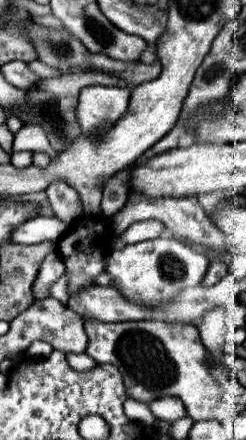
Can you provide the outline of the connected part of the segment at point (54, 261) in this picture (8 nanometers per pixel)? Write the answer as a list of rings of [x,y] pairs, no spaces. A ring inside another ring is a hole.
[[[56,251],[48,253],[46,259],[42,261],[38,279],[36,279],[36,283],[34,283],[34,297],[36,297],[36,299],[48,297],[48,287],[50,287],[64,271],[66,271],[66,267],[64,267],[62,257],[60,257]]]

